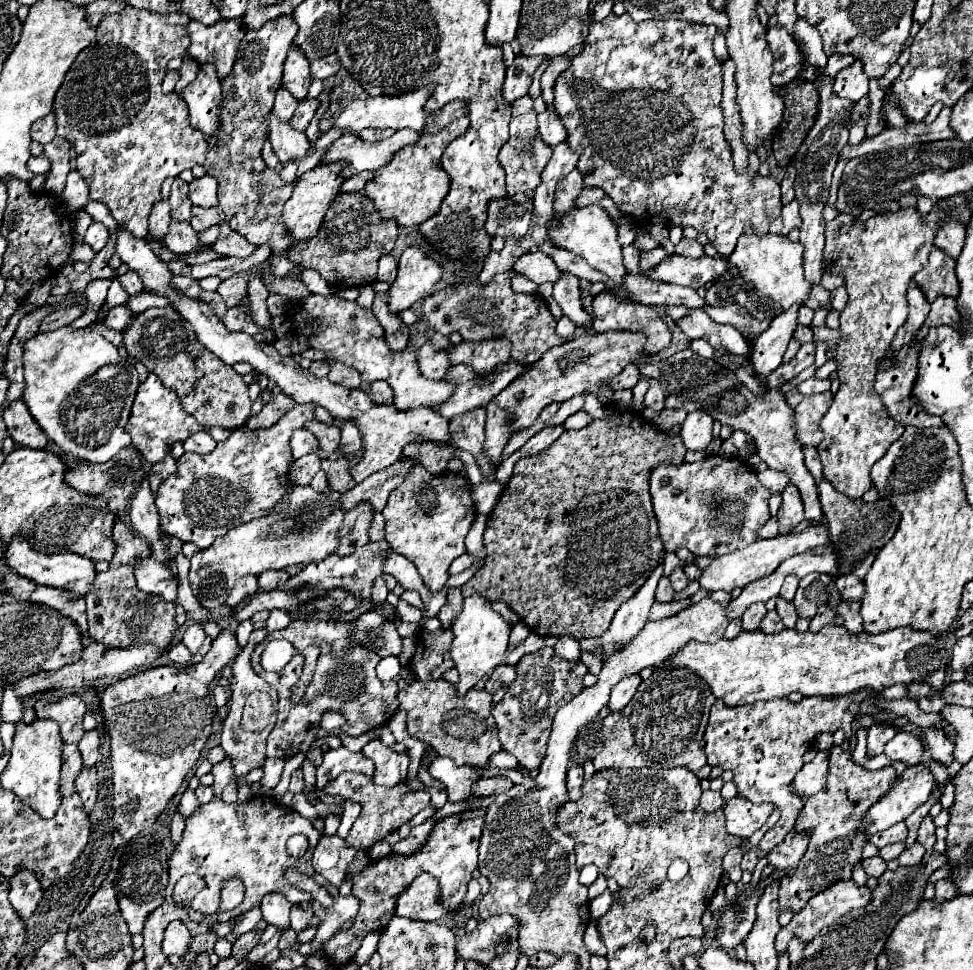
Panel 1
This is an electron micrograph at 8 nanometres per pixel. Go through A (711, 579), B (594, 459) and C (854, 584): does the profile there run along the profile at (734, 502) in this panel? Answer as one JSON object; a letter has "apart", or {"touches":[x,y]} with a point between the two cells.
{"A":{"touches":[737,548]},"B":{"touches":[651,472]},"C":"apart"}

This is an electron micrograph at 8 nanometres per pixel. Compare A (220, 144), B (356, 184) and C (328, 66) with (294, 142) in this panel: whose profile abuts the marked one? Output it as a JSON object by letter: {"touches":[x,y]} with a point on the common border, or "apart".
{"A":{"touches":[266,123]},"B":"apart","C":"apart"}

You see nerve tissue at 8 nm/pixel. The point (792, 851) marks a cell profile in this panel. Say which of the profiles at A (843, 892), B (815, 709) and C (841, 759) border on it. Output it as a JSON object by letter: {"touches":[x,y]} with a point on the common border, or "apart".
{"A":"apart","B":{"touches":[779,842]},"C":{"touches":[802,855]}}

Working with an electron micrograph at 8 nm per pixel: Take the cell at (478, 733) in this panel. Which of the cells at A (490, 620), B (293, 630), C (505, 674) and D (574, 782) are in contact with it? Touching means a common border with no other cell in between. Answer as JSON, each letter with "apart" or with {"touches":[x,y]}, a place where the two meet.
{"A":{"touches":[461,694]},"B":{"touches":[397,699]},"C":{"touches":[490,696]},"D":"apart"}

